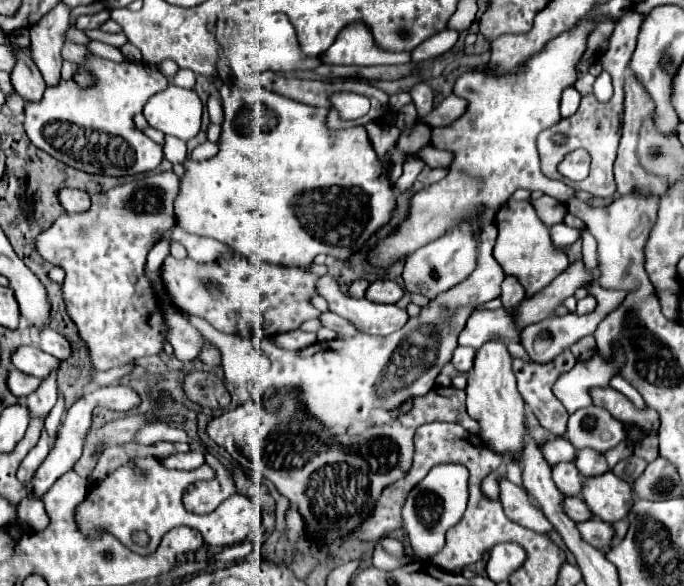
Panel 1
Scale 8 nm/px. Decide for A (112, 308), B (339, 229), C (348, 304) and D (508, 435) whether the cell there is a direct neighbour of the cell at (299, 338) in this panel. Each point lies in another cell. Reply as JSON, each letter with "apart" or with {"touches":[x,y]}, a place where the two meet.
{"A":"apart","B":"apart","C":"apart","D":"apart"}

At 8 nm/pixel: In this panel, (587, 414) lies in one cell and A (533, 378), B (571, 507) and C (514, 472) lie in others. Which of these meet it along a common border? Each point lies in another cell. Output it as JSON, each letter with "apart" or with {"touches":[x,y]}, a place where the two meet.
{"A":{"touches":[566,425]},"B":"apart","C":"apart"}

